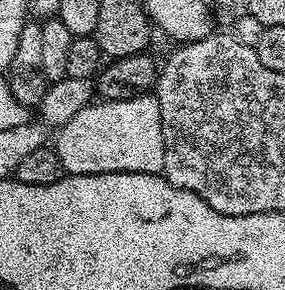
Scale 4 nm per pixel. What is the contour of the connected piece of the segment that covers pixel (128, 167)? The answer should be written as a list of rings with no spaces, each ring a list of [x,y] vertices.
[[[158,96],[124,101],[100,100],[86,105],[69,119],[69,123],[62,125],[57,136],[53,148],[61,159],[64,174],[163,173],[165,147]]]

